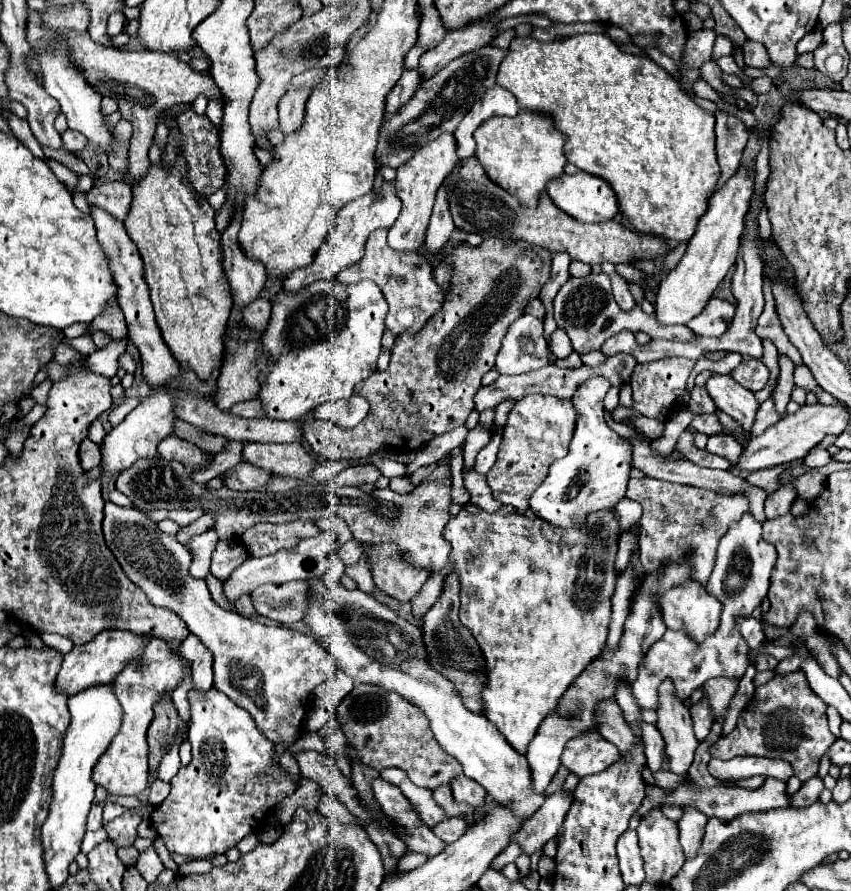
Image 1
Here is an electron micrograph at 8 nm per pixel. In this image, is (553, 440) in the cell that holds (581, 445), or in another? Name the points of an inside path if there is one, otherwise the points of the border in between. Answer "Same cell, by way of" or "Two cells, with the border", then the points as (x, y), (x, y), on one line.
Two cells, with the border (529, 510), (530, 497), (536, 492), (542, 481), (546, 479), (550, 465), (568, 454), (578, 420), (578, 412), (574, 407), (572, 398)

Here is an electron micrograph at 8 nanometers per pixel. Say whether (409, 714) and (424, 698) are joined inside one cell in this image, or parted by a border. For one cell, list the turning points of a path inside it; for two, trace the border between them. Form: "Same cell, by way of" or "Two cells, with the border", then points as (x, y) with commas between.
Two cells, with the border (394, 691), (399, 693), (399, 696), (404, 697), (406, 701), (410, 701), (411, 704), (419, 707), (426, 714), (427, 720), (430, 720), (432, 731)

